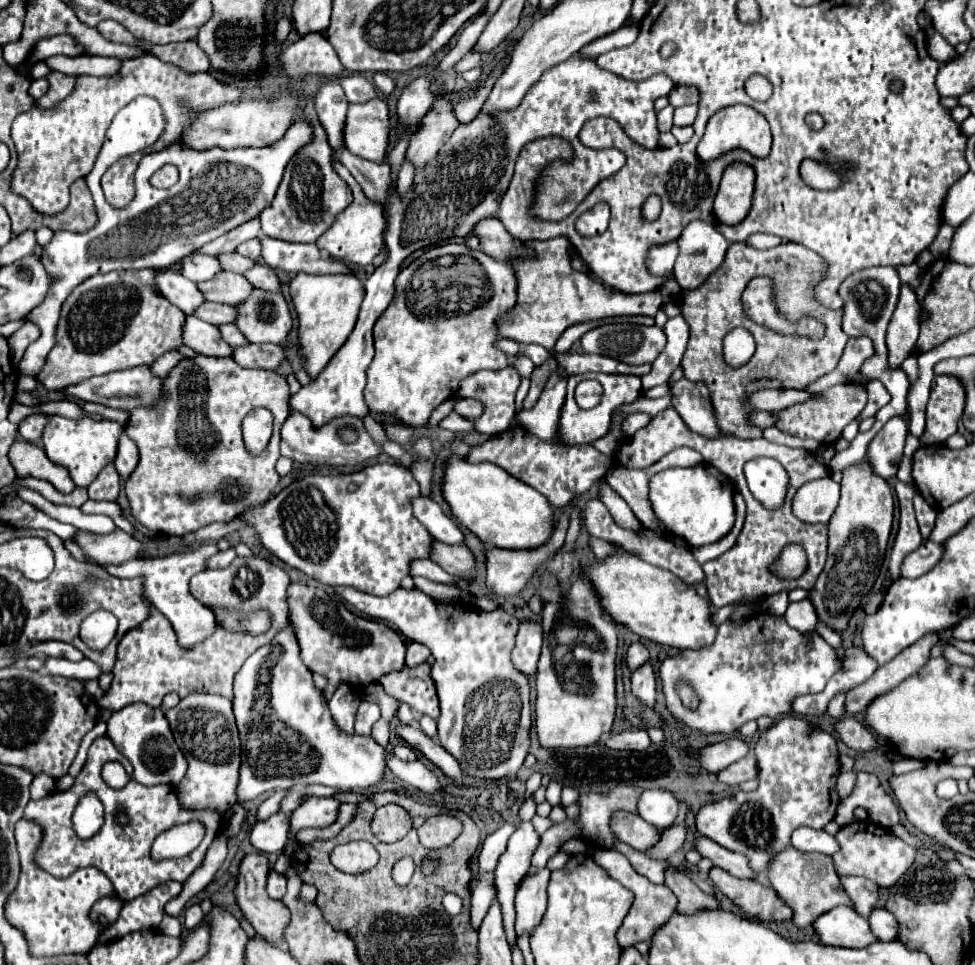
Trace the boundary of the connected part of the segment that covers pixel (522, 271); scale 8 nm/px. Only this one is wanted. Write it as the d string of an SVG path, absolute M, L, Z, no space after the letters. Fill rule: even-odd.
M557 237L549 241L533 241L531 247L537 253L535 261L517 261L517 305L513 311L501 319L499 333L501 337L515 339L517 343L537 343L553 353L553 347L561 333L571 325L607 319L607 317L623 317L623 315L647 315L655 317L657 309L663 305L661 293L639 293L627 295L619 289L607 287L605 283L593 281L587 273L575 271L569 263L569 239Z

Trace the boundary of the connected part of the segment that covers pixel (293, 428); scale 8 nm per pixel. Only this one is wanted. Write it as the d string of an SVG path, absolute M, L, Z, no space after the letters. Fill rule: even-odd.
M291 413L287 417L287 421L281 427L281 455L289 457L297 463L313 463L313 465L359 465L363 461L369 461L373 457L379 457L383 451L379 445L375 445L375 441L369 437L363 421L359 417L344 416L337 417L329 421L329 425L321 425L321 429L313 427L313 423L309 419L305 419L305 415L301 413ZM352 426L357 429L357 443L343 443L343 441L333 441L333 433L339 427Z

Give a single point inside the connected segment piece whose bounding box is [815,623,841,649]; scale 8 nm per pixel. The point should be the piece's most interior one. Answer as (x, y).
(831, 635)

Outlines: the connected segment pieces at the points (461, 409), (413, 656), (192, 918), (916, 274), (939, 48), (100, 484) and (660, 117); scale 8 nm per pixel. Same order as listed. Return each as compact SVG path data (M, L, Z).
M457 399L455 401L455 411L463 417L481 417L481 411L483 411L483 405L481 401L473 401L473 399Z
M409 641L407 643L407 665L409 667L415 667L415 665L421 665L427 657L429 657L429 649L425 645L419 645L417 641Z
M191 905L189 909L185 910L184 917L184 926L191 931L201 923L201 919L203 919L203 911L201 911L199 905Z
M911 263L911 265L899 265L897 271L901 277L901 283L907 283L915 291L917 285L921 283L921 269L915 263Z
M929 27L929 29L925 31L925 35L927 35L927 51L929 51L929 55L931 55L935 61L947 63L947 61L951 61L951 59L955 57L953 45L949 45L937 31L933 31L933 27Z
M107 465L99 477L89 485L89 499L93 501L117 501L121 491L121 477L115 465Z
M667 105L665 109L661 109L659 113L657 113L657 125L659 125L659 131L661 133L665 133L665 131L671 131L671 127L673 127L673 105Z

